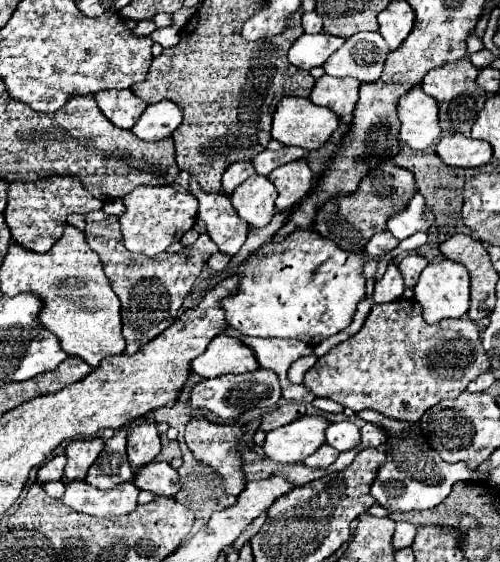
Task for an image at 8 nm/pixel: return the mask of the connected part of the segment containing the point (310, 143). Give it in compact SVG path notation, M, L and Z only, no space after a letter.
M283 97L273 113L271 137L283 145L295 145L311 151L311 149L319 149L337 127L339 127L337 115L331 109L317 107L307 97Z

